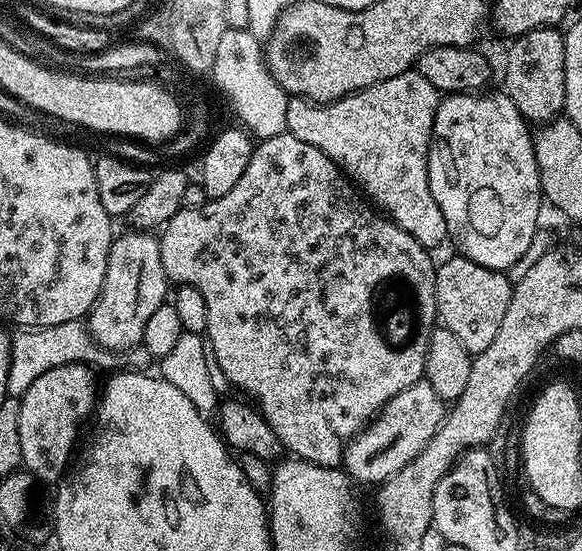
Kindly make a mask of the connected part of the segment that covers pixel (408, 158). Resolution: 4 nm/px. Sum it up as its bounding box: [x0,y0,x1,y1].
[286,70,448,250]

